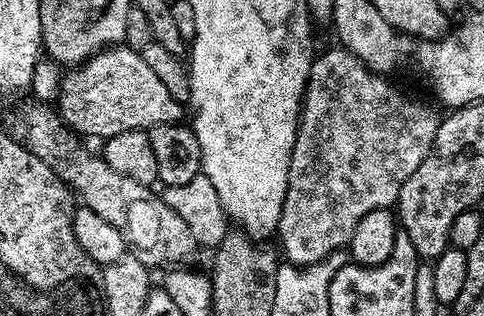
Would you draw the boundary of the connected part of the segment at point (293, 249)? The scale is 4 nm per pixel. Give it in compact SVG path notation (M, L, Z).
M334 47L328 52L320 51L309 70L299 129L289 162L285 206L281 206L278 247L281 252L283 247L286 263L296 266L316 264L330 252L346 249L353 230L357 230L357 222L361 222L369 210L391 208L398 201L401 186L409 182L409 174L413 174L429 154L441 119L440 113L435 113L429 105L398 92L386 75L365 67L350 50Z

